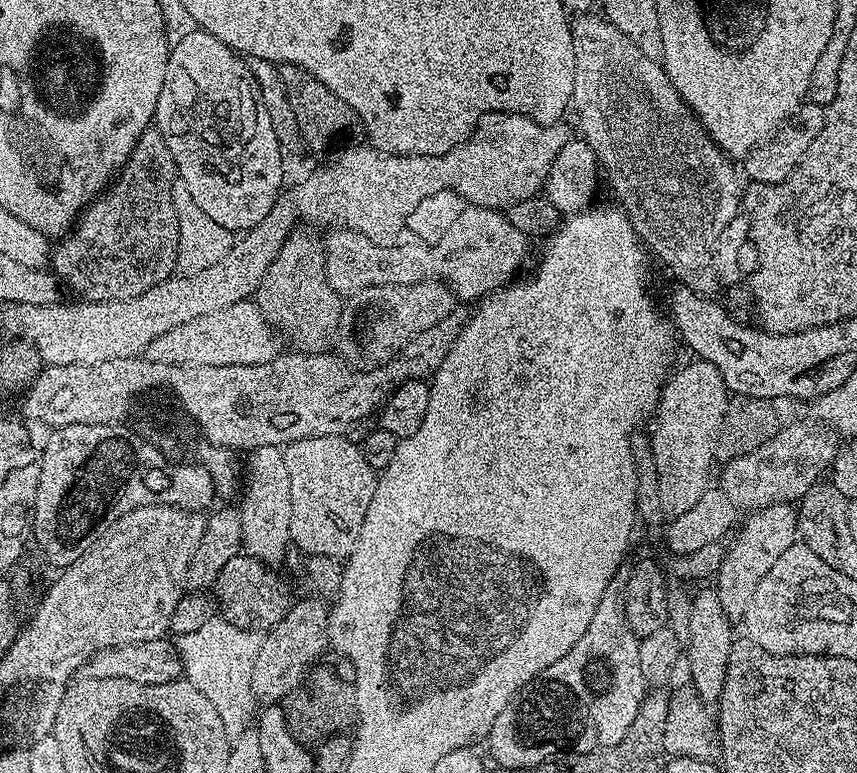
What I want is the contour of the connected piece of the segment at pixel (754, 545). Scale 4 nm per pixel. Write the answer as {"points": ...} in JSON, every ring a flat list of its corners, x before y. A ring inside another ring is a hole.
{"points":[[791,503,767,504,765,508,755,509,749,516,752,517,745,522,744,529,731,537,733,540,727,545,725,560,714,577,718,602,722,602,722,610,733,622,743,621,744,611,754,595,755,587,774,562,798,540,796,508]]}

